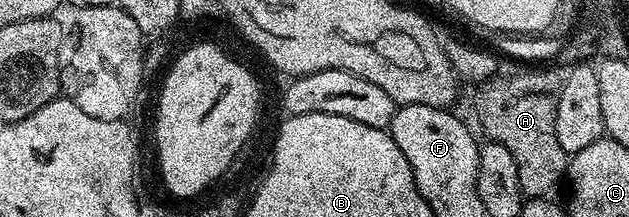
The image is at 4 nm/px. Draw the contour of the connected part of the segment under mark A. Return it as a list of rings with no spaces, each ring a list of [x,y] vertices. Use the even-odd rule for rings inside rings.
[[[517,71],[514,75],[494,74],[476,88],[477,123],[484,138],[503,145],[515,157],[521,190],[529,197],[545,197],[567,175],[567,156],[555,133],[557,92],[562,80],[553,71]]]

